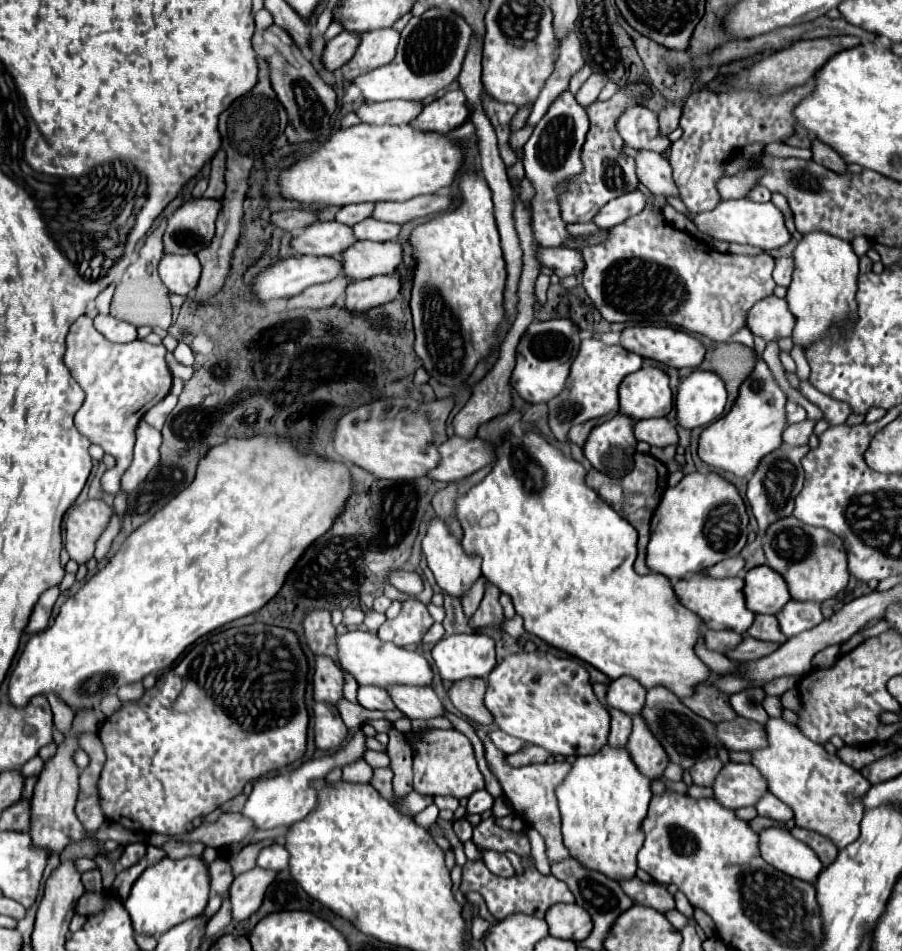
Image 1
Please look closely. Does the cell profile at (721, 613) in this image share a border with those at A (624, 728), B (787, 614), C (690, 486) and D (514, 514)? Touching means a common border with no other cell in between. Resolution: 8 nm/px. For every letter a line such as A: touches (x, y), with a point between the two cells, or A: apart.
A: apart
B: apart
C: touches (689, 575)
D: touches (685, 606)

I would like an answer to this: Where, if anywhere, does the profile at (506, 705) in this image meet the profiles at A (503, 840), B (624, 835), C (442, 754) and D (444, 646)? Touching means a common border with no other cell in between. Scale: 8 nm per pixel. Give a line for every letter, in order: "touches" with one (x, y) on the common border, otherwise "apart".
A: apart
B: touches (594, 753)
C: apart
D: touches (491, 670)

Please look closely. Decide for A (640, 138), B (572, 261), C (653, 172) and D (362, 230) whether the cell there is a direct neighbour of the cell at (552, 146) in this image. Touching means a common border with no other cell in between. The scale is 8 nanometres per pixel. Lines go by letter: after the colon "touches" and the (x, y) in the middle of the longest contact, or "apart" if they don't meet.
A: apart
B: touches (551, 247)
C: apart
D: apart

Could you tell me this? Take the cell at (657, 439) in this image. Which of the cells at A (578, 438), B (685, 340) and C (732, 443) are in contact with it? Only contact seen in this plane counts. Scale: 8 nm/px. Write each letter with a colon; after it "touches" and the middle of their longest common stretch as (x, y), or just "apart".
A: apart
B: apart
C: apart

